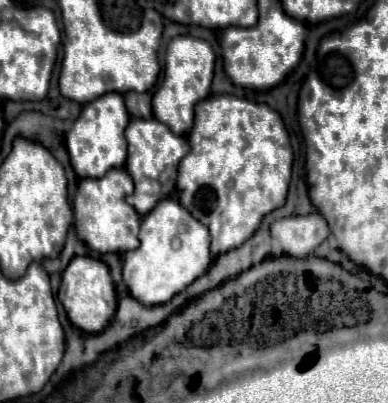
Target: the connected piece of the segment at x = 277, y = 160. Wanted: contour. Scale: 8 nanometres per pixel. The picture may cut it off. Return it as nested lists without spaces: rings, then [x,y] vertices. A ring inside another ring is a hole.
[[[218,94],[202,100],[196,104],[196,116],[194,126],[188,134],[190,152],[180,162],[178,172],[178,200],[180,204],[196,218],[200,220],[212,236],[212,256],[220,256],[232,248],[238,248],[244,240],[248,240],[260,220],[280,208],[286,202],[286,192],[290,184],[290,172],[292,172],[292,146],[284,128],[284,122],[276,110],[272,110],[268,104],[250,102],[246,98],[236,98],[232,94]],[[216,178],[222,178],[226,184],[232,182],[232,188],[220,186]]]

